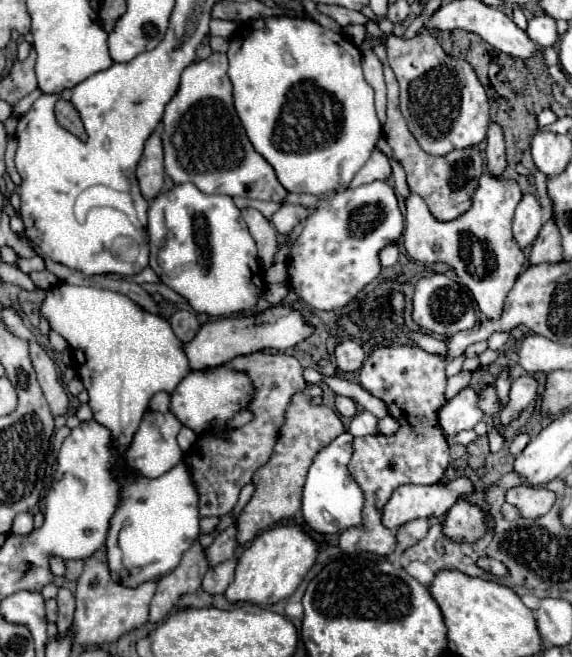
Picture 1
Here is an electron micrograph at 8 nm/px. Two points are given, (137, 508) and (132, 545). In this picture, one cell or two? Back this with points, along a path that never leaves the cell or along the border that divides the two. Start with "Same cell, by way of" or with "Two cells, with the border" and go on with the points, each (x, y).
Same cell, by way of (138, 527)

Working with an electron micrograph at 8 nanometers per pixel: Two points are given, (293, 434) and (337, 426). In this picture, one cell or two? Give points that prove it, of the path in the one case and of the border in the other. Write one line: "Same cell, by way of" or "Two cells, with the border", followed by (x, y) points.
Same cell, by way of (292, 424)

